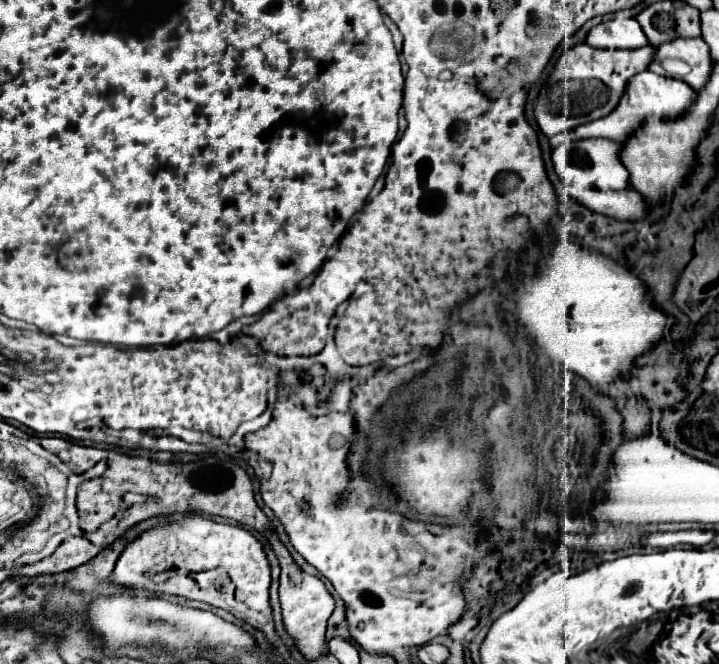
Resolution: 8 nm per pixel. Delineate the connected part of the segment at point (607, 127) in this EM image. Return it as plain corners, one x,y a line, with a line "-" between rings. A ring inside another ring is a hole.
643,70
627,82
621,100
611,114
607,114
599,120
591,120
587,124
581,124
579,128
575,128
567,134
571,140
609,138
615,142
623,142
623,140
627,140
627,136
631,132
635,132
635,128
639,128
639,124
643,124
643,120
647,120
647,116
657,116
657,114
679,116
679,112
683,112
683,108
687,108
687,104
691,104
691,96
695,96
695,90
689,84
685,84
683,80
665,78
665,76

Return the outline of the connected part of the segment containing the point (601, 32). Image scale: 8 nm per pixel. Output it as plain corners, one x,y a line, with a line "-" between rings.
633,18
601,22
589,30
585,42
593,48
641,48
649,44
647,36
643,36
643,30

